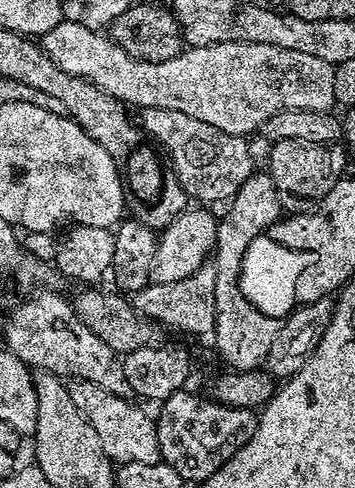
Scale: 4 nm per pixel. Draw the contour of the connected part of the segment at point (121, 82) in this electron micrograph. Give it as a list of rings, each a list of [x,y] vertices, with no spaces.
[[[65,21],[41,36],[40,45],[56,66],[64,69],[64,73],[87,79],[131,108],[180,109],[180,113],[188,113],[188,117],[196,117],[196,121],[208,121],[208,125],[216,125],[216,129],[233,135],[250,137],[261,123],[262,126],[269,124],[273,115],[283,111],[330,111],[335,106],[334,67],[320,57],[312,57],[312,53],[296,53],[296,49],[280,49],[259,43],[217,43],[190,47],[172,57],[172,61],[153,63],[124,53],[109,34]]]

